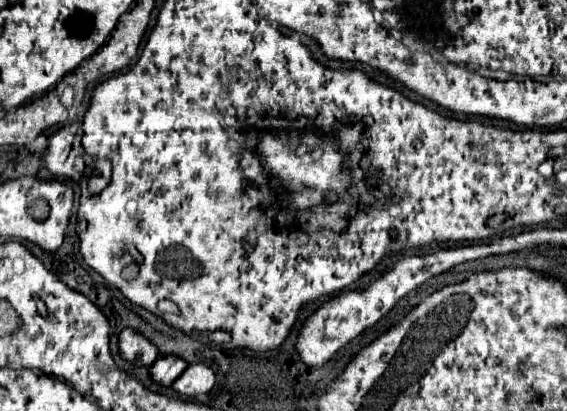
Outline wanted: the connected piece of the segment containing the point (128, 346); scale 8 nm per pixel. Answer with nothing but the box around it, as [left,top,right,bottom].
[120,328,158,366]

